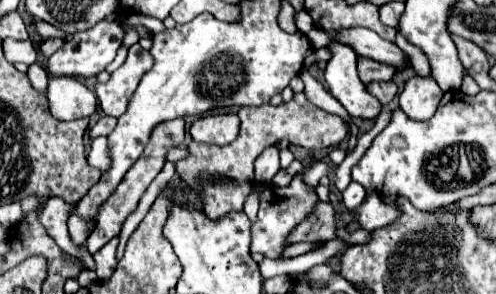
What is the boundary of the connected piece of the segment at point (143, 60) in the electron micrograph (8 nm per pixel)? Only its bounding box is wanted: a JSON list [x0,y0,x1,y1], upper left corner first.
[94,43,154,118]

